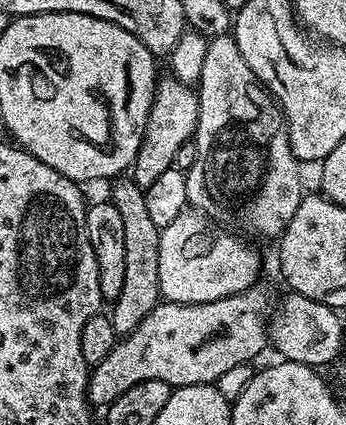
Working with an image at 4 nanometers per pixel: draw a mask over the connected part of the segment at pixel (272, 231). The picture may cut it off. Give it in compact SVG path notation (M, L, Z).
M232 34L214 36L209 40L203 61L203 74L195 85L199 102L199 118L195 143L197 153L187 178L188 207L201 213L210 221L218 220L221 226L236 230L246 237L262 236L269 240L280 237L281 231L291 222L303 195L301 189L302 165L295 158L289 141L289 128L281 106L269 95L264 84L243 62L237 39Z

